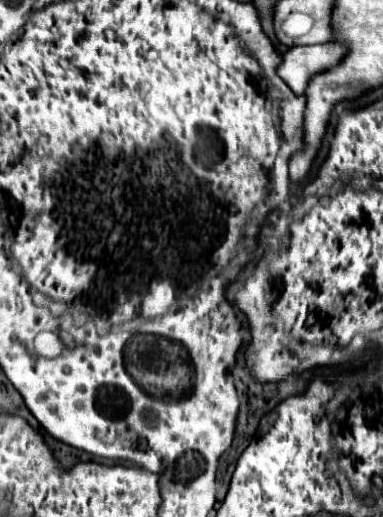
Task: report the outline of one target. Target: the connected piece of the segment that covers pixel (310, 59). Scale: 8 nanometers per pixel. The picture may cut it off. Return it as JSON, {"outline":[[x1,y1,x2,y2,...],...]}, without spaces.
{"outline":[[335,42,321,46,295,46,285,52,283,64,277,72,295,94,303,94,313,74,321,74,321,70,337,66,341,58,345,58,345,46,337,46]]}

